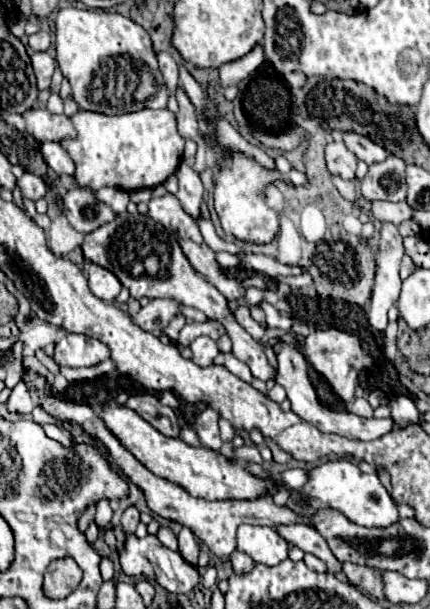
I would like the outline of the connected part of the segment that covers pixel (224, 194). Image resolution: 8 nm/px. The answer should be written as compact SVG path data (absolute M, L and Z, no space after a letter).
M203 129L205 139L209 147L217 155L217 173L215 173L215 191L213 191L213 205L219 215L221 227L227 235L239 239L239 241L249 241L249 243L271 243L275 235L279 233L279 213L265 203L265 187L269 183L279 181L283 175L277 169L265 169L261 167L253 157L235 151L235 149L225 149L217 143L215 135L211 129Z

